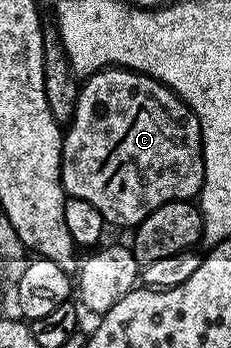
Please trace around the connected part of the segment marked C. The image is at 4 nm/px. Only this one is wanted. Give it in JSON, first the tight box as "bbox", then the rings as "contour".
{"bbox":[61,66,203,230],"contour":[[[118,66],[102,68],[82,81],[79,97],[75,103],[75,114],[71,123],[66,125],[63,137],[63,157],[61,158],[61,182],[63,191],[67,193],[68,197],[82,198],[84,202],[97,206],[97,210],[101,210],[104,221],[108,225],[116,224],[119,228],[134,230],[138,228],[144,218],[153,214],[153,210],[174,200],[194,201],[203,191],[203,131],[199,125],[199,119],[196,118],[194,110],[176,92],[166,88],[153,77],[145,76],[142,72],[132,72],[130,68]]]}

